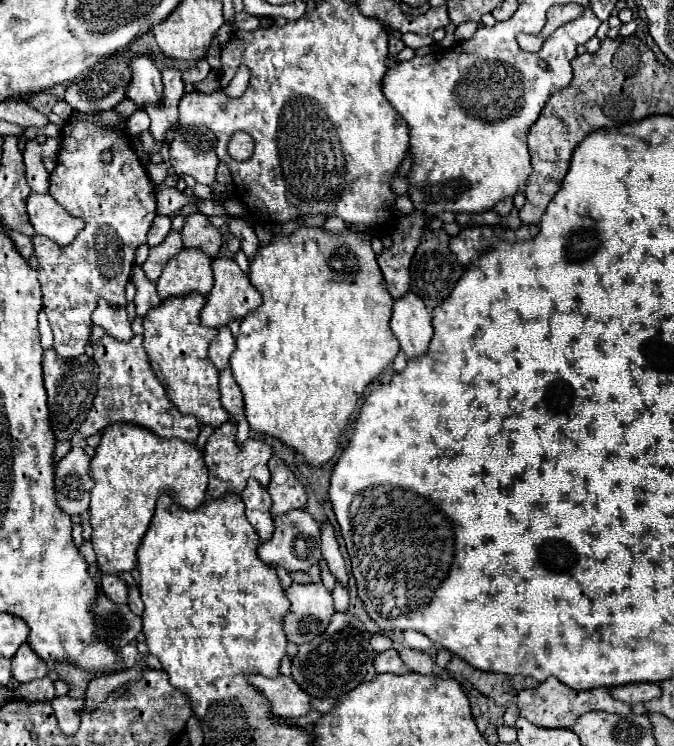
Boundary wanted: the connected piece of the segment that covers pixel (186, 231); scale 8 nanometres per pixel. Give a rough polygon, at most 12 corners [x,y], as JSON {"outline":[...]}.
{"outline":[[202,212],[186,216],[180,230],[186,248],[216,258],[222,234]]}

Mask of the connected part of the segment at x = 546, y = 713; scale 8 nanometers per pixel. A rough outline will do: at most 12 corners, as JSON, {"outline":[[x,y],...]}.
{"outline":[[556,678],[518,692],[520,716],[572,728],[588,712],[630,714],[610,688],[572,690]]}

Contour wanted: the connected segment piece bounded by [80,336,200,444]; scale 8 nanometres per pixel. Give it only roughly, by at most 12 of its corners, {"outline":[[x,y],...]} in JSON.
{"outline":[[142,336],[94,346],[98,394],[82,436],[138,424],[194,442],[154,376]]}

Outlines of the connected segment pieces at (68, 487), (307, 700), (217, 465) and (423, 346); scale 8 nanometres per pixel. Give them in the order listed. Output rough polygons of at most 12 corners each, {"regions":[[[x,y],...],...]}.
{"regions":[[[72,446],[56,464],[56,498],[70,516],[88,510],[90,456]],[[248,676],[282,718],[306,716],[312,698],[290,678]],[[236,424],[204,446],[210,498],[240,494],[248,478],[270,482],[272,448],[236,444]],[[408,292],[394,302],[390,328],[408,360],[432,340],[432,316]]]}

